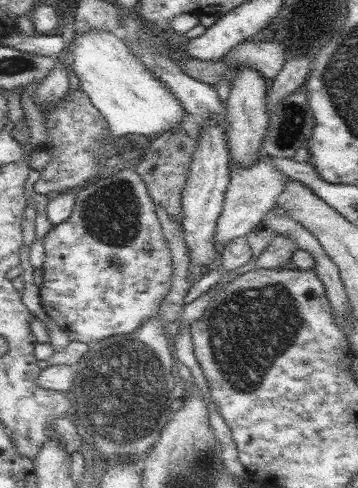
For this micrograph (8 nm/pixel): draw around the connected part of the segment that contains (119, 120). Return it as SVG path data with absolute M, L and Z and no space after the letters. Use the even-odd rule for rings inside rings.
M85 31L75 37L73 49L74 73L80 79L79 88L83 90L91 100L91 103L99 110L99 113L109 124L110 135L124 137L127 133L133 135L155 135L155 133L172 132L187 114L177 97L174 97L169 87L157 78L151 71L131 53L127 43L117 39L111 31Z

